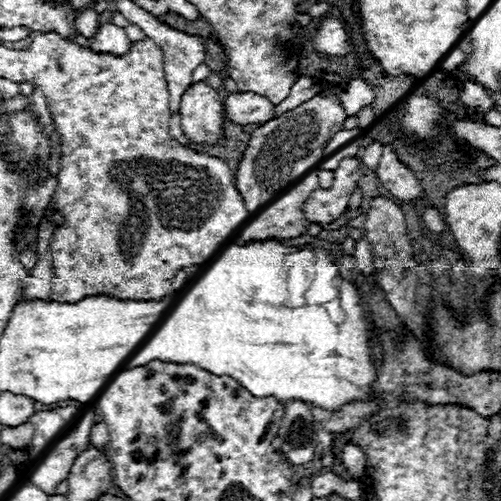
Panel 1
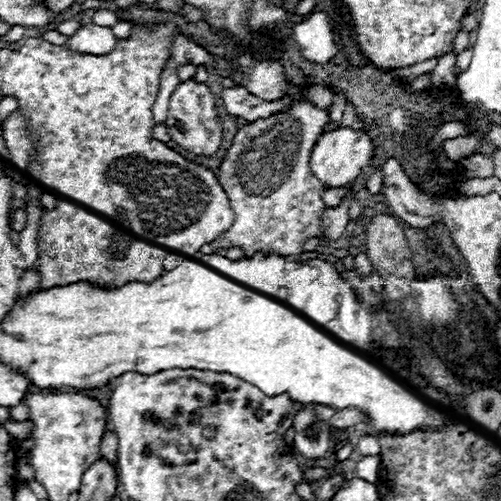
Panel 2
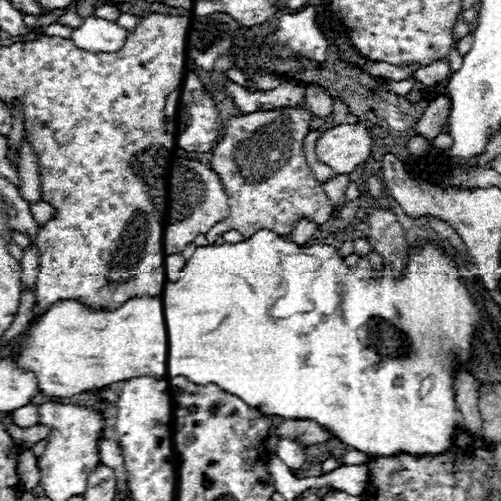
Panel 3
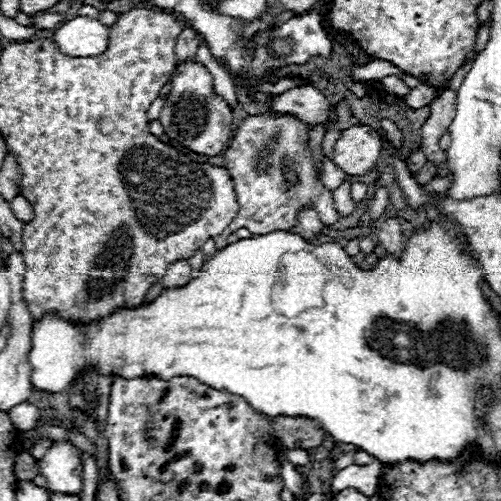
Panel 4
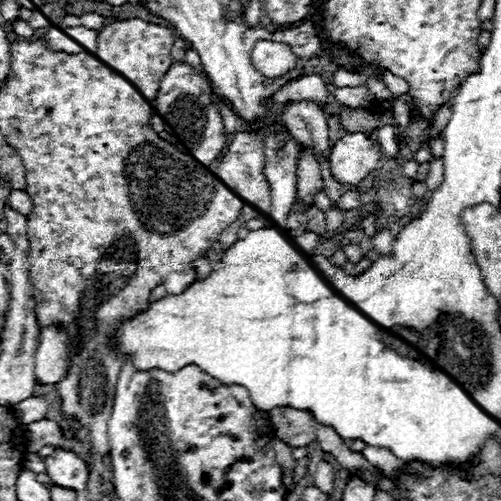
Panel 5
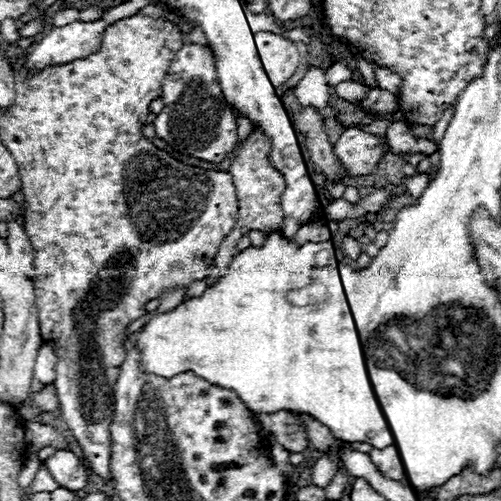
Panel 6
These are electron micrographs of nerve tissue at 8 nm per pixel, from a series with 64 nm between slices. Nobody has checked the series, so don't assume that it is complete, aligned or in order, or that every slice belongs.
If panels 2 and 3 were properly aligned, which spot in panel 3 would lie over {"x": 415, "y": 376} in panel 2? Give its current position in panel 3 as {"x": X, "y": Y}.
{"x": 418, "y": 361}

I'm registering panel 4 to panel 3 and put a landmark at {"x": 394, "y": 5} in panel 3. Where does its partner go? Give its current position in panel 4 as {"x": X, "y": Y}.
{"x": 403, "y": 5}

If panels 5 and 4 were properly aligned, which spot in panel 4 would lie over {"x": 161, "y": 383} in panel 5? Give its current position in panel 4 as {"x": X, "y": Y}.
{"x": 155, "y": 389}

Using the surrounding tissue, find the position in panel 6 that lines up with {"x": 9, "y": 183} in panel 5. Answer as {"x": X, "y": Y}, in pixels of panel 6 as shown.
{"x": 6, "y": 188}

